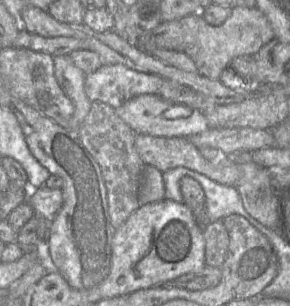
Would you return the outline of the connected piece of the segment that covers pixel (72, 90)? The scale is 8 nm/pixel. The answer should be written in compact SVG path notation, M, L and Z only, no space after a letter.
M69 55L55 56L54 57L54 68L55 68L55 77L57 78L58 84L68 96L71 102L74 105L75 112L73 119L70 124L71 131L77 131L80 125L85 120L86 116L89 114L91 109L92 101L88 98L85 92L85 73L74 65Z

